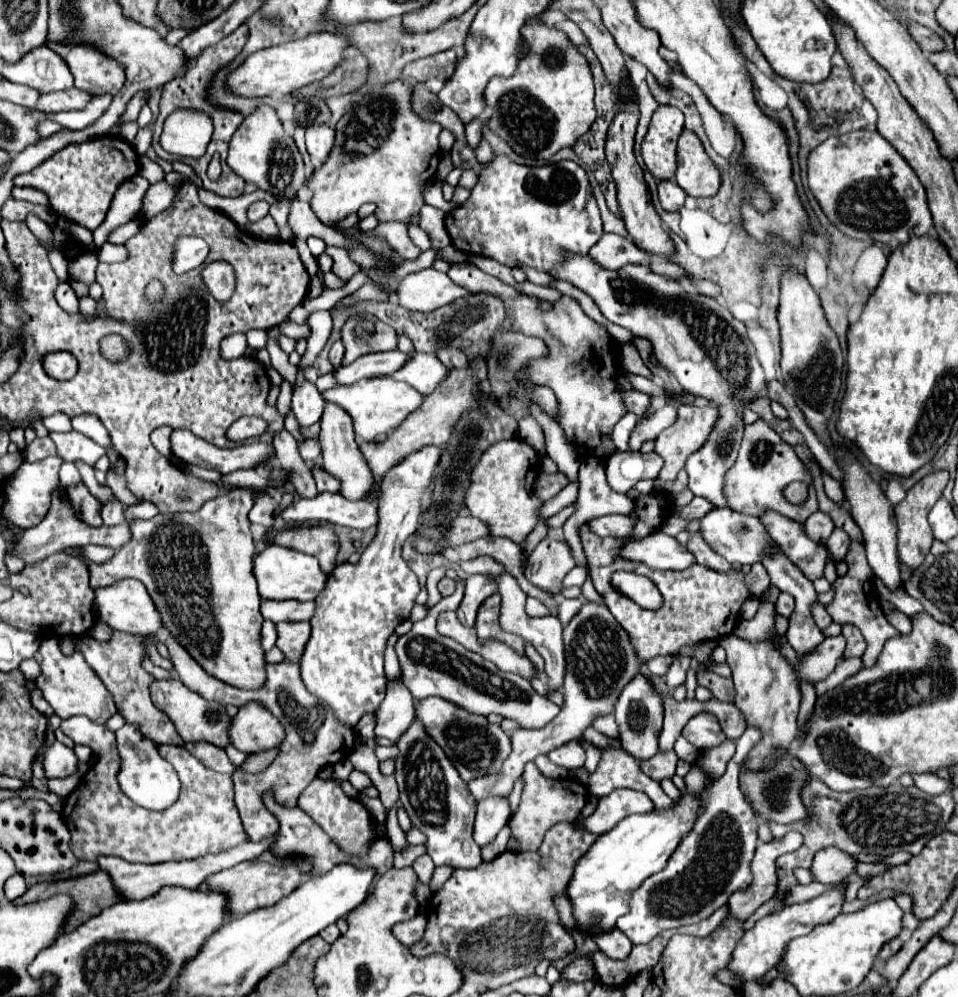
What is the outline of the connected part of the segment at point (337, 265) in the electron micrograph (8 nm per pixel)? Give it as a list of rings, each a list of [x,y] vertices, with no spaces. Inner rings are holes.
[[[327,247],[325,253],[333,259],[331,271],[333,271],[341,281],[349,281],[349,279],[359,273],[359,271],[363,271],[361,265],[357,265],[357,263],[351,259],[351,255],[349,255],[349,251],[347,251],[345,247]]]

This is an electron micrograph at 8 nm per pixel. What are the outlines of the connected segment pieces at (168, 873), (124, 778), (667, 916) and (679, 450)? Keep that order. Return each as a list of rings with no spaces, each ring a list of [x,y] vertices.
[[[275,833],[271,837],[265,837],[263,841],[259,843],[253,843],[253,841],[243,841],[243,845],[237,845],[235,849],[227,849],[223,853],[215,853],[215,855],[203,855],[203,857],[197,857],[197,859],[189,859],[189,861],[167,861],[167,863],[155,863],[155,865],[141,865],[141,863],[129,863],[129,861],[123,861],[119,857],[99,857],[97,863],[101,869],[105,869],[115,887],[117,887],[117,893],[125,899],[125,901],[131,901],[131,899],[145,899],[145,897],[151,897],[155,895],[159,889],[167,887],[167,885],[177,885],[177,887],[187,887],[187,889],[197,889],[199,885],[205,883],[205,879],[213,873],[219,873],[223,869],[229,869],[233,865],[239,865],[243,861],[251,861],[255,857],[259,857],[261,853],[265,853],[271,845],[275,843]]]
[[[123,725],[115,735],[117,735],[117,749],[123,759],[123,765],[119,771],[119,785],[125,791],[125,795],[131,797],[131,801],[135,801],[137,805],[151,809],[151,811],[163,811],[163,809],[171,807],[177,801],[179,789],[181,789],[181,781],[173,769],[173,765],[167,763],[157,753],[157,745],[153,741],[145,739],[139,733],[137,725]]]
[[[749,727],[737,739],[737,751],[727,763],[725,775],[713,781],[703,793],[705,807],[695,829],[675,849],[667,867],[647,877],[647,881],[643,881],[643,885],[631,895],[629,913],[619,917],[617,927],[631,939],[633,945],[649,943],[665,929],[679,929],[707,919],[719,907],[727,905],[731,893],[751,885],[749,865],[757,849],[757,817],[739,789],[739,771],[759,737],[759,731]]]
[[[679,405],[677,421],[655,439],[655,451],[665,459],[659,479],[671,481],[677,477],[685,465],[685,459],[707,441],[715,421],[717,409],[711,405]]]

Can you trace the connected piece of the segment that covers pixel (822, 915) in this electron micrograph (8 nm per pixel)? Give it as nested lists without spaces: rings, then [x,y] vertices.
[[[843,881],[843,885],[839,889],[829,889],[811,901],[785,907],[779,913],[773,913],[769,917],[759,919],[755,923],[755,927],[749,929],[745,933],[745,937],[739,941],[739,945],[735,947],[733,961],[731,961],[729,969],[737,977],[743,977],[745,981],[763,977],[771,967],[775,967],[779,963],[779,957],[783,957],[783,949],[787,949],[787,941],[801,937],[801,935],[807,935],[815,925],[829,923],[831,919],[835,919],[841,913],[841,907],[845,903],[845,887],[847,887],[847,881]]]

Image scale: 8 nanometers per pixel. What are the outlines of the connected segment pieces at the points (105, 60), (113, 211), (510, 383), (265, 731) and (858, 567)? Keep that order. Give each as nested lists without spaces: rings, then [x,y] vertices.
[[[45,41],[45,45],[65,59],[75,77],[77,89],[83,89],[89,95],[117,95],[121,91],[125,69],[119,61],[99,51],[99,47],[63,41]]]
[[[135,175],[131,179],[127,179],[117,191],[115,191],[115,197],[111,201],[111,209],[107,211],[107,217],[103,221],[103,225],[99,225],[99,229],[93,231],[93,239],[95,239],[95,245],[103,245],[107,235],[131,221],[133,217],[137,217],[141,213],[141,207],[143,207],[143,197],[147,193],[147,187],[149,187],[149,181]]]
[[[497,331],[497,335],[493,337],[493,345],[491,351],[487,355],[487,363],[489,363],[489,381],[491,381],[491,395],[499,401],[499,405],[511,413],[513,417],[527,417],[529,415],[529,407],[527,407],[527,399],[537,401],[551,417],[555,417],[557,413],[557,399],[553,395],[551,389],[547,387],[539,387],[535,391],[525,389],[519,381],[517,381],[517,371],[523,369],[523,365],[533,359],[533,357],[541,357],[547,353],[547,345],[537,339],[537,337],[527,337],[515,331]]]
[[[257,703],[239,709],[231,721],[231,745],[243,753],[275,749],[283,739],[281,723]]]
[[[853,541],[845,561],[849,565],[849,571],[845,577],[839,577],[835,581],[835,599],[831,605],[827,605],[827,613],[833,617],[835,623],[841,623],[841,625],[851,623],[861,629],[861,633],[867,641],[867,651],[863,653],[861,661],[863,661],[863,667],[873,667],[877,663],[877,657],[879,657],[885,641],[891,637],[897,637],[899,633],[893,625],[889,625],[889,621],[885,619],[885,615],[879,607],[879,601],[873,597],[873,573],[867,563],[867,557],[865,557],[865,547],[857,541]]]

